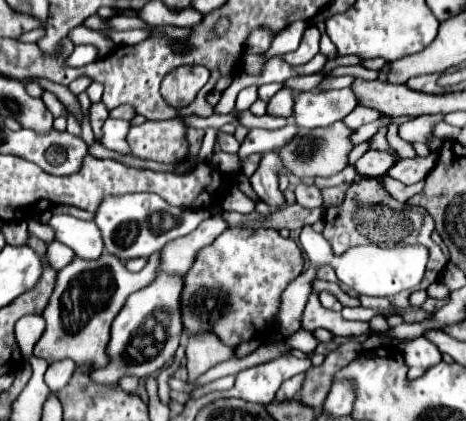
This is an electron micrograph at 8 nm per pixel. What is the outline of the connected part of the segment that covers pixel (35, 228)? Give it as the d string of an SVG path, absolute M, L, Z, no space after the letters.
M36 219L28 221L28 231L30 231L30 235L34 235L34 237L38 237L42 241L52 241L54 239L54 231L48 225L44 225L44 223L36 221Z

